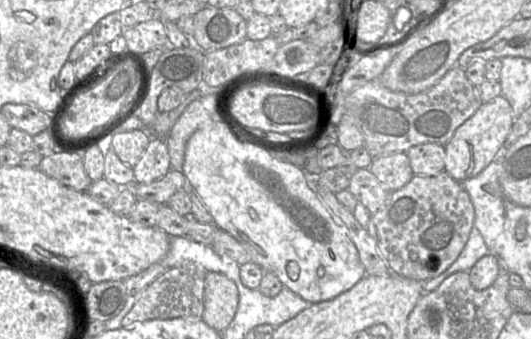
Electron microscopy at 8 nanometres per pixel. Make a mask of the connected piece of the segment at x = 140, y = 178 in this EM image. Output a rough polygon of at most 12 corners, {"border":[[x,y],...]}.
{"border":[[152,137],[133,167],[135,184],[171,169],[163,138]]}

